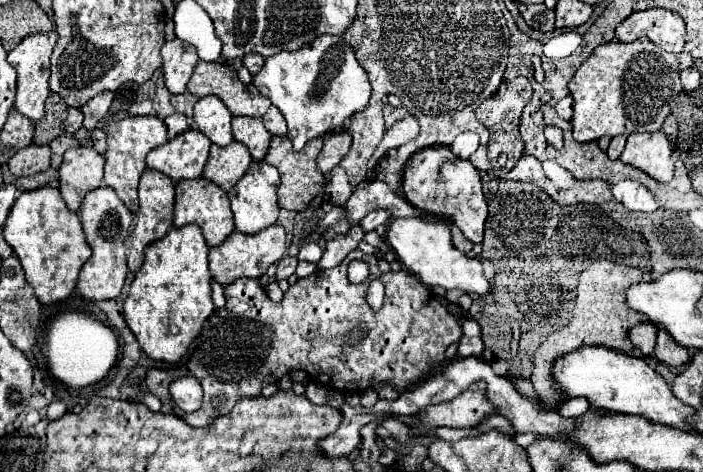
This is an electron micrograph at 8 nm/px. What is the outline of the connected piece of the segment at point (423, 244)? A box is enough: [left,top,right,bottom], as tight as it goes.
[387,220,489,296]

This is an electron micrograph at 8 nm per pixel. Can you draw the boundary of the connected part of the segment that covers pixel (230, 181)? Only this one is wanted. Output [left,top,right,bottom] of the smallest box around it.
[203,142,253,192]

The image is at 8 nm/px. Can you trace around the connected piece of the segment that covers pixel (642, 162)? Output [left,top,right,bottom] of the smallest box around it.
[619,130,673,182]

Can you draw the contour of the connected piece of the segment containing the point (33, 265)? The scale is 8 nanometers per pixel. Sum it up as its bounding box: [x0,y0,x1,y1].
[3,186,91,306]

